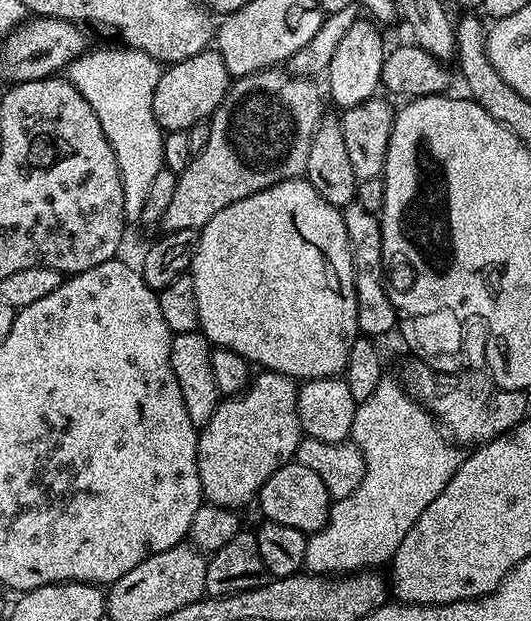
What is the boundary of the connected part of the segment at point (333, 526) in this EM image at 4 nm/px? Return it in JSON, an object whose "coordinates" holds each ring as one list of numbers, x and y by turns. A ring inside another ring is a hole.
{"coordinates":[[381,377,368,399,357,405,354,416,350,438,362,452,366,464,362,484,358,484,358,488,350,496,335,499,328,511,327,524,308,538,304,556,305,571,325,576,343,576,380,568,383,562,385,565,398,544,402,544,406,532,414,528,414,520,418,520,418,516,426,512,426,507,437,498,442,488,446,488,446,484,460,467,461,447,445,437,436,419,409,396,397,379,395,382,388,377]]}

